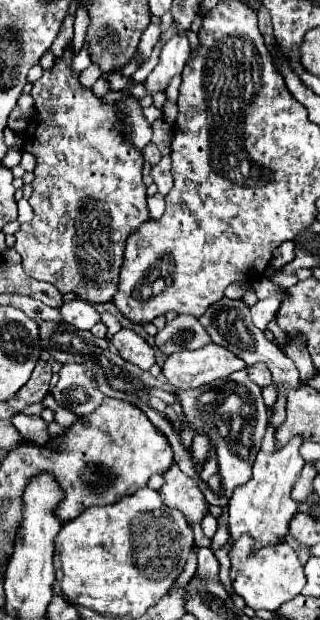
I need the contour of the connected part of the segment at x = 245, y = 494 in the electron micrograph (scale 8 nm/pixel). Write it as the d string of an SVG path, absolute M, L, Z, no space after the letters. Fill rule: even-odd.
M278 385L278 401L272 407L272 417L270 417L270 425L266 429L262 447L254 459L254 475L252 479L238 487L234 491L234 497L230 499L230 507L228 507L228 515L230 515L230 537L228 543L222 545L220 549L214 551L218 563L220 563L220 583L224 585L228 595L234 595L234 589L230 589L230 549L236 543L236 539L242 533L248 533L254 539L254 549L262 549L268 545L276 545L280 543L280 539L284 539L288 535L288 525L290 519L298 513L298 505L294 505L294 501L290 501L290 489L294 485L294 481L298 479L298 473L302 471L304 459L300 455L300 445L302 445L302 437L292 437L288 441L288 445L284 445L282 449L276 449L276 441L274 441L274 431L276 427L284 421L284 405L282 405L282 397L286 397L286 385Z

